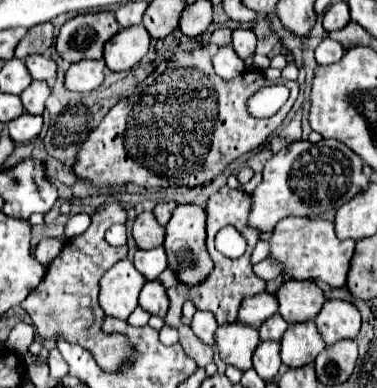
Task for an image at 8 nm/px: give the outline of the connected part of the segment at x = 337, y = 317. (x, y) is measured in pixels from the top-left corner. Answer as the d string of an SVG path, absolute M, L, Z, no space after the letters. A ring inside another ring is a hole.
M326 300L314 322L322 340L334 344L342 338L356 338L360 330L360 312L352 302Z

